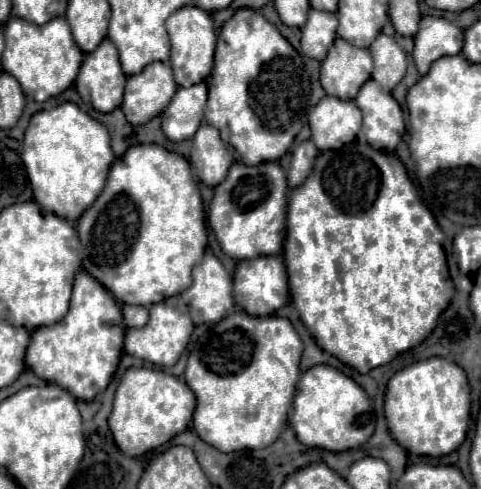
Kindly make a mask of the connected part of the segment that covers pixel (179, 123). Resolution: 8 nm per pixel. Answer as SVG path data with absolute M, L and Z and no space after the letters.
M197 83L193 87L179 87L167 109L161 113L163 133L171 141L185 141L195 135L203 123L203 111L207 105L207 85Z

